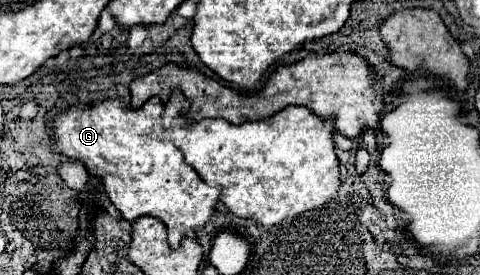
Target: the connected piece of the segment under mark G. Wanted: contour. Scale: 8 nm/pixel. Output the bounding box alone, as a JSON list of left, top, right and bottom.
[52,96,222,248]

